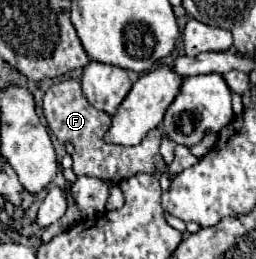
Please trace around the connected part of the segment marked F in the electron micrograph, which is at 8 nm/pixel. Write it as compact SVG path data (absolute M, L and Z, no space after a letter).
M64 79L60 83L54 83L46 95L44 95L44 115L48 119L50 129L56 133L60 143L72 143L74 145L74 173L80 175L88 175L88 177L96 177L96 179L104 179L104 181L112 181L112 183L120 183L132 175L136 175L138 171L150 171L150 173L168 173L170 179L174 179L174 175L178 175L178 171L184 171L186 167L192 167L194 163L198 163L198 157L194 157L190 153L188 147L178 145L176 147L176 155L172 163L164 163L158 147L160 147L160 139L162 133L160 129L152 129L146 139L142 139L142 143L134 145L134 147L118 147L112 143L104 141L106 131L110 129L110 115L104 111L94 109L86 97L82 95L80 89L80 81L76 79Z

